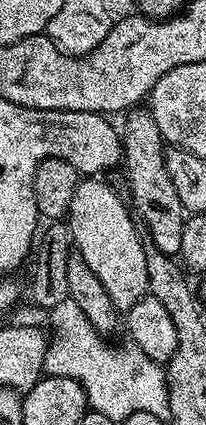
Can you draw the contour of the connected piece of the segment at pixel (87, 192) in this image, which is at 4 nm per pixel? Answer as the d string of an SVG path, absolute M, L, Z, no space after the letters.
M96 179L81 180L78 191L74 191L74 203L70 205L66 224L72 234L75 252L80 253L90 271L102 279L110 303L114 303L118 311L127 311L149 296L144 241L136 234L137 222L130 209L128 214L123 199L106 182L92 180Z

